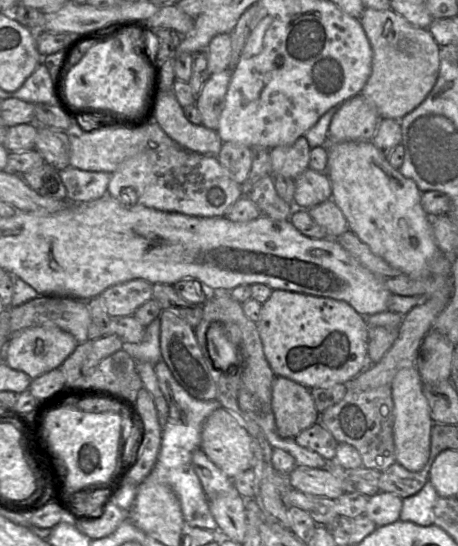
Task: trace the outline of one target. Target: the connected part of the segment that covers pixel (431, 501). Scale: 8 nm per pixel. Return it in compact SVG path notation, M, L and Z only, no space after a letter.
M427 481L416 494L403 499L399 520L412 522L419 526L434 523L434 505L438 494L431 482Z

